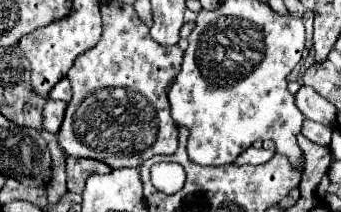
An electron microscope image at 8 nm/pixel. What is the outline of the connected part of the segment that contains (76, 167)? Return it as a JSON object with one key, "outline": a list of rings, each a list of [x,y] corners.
{"outline":[[[67,159],[67,189],[73,193],[81,193],[85,189],[85,181],[91,173],[109,173],[111,167],[103,161],[95,159]]]}

